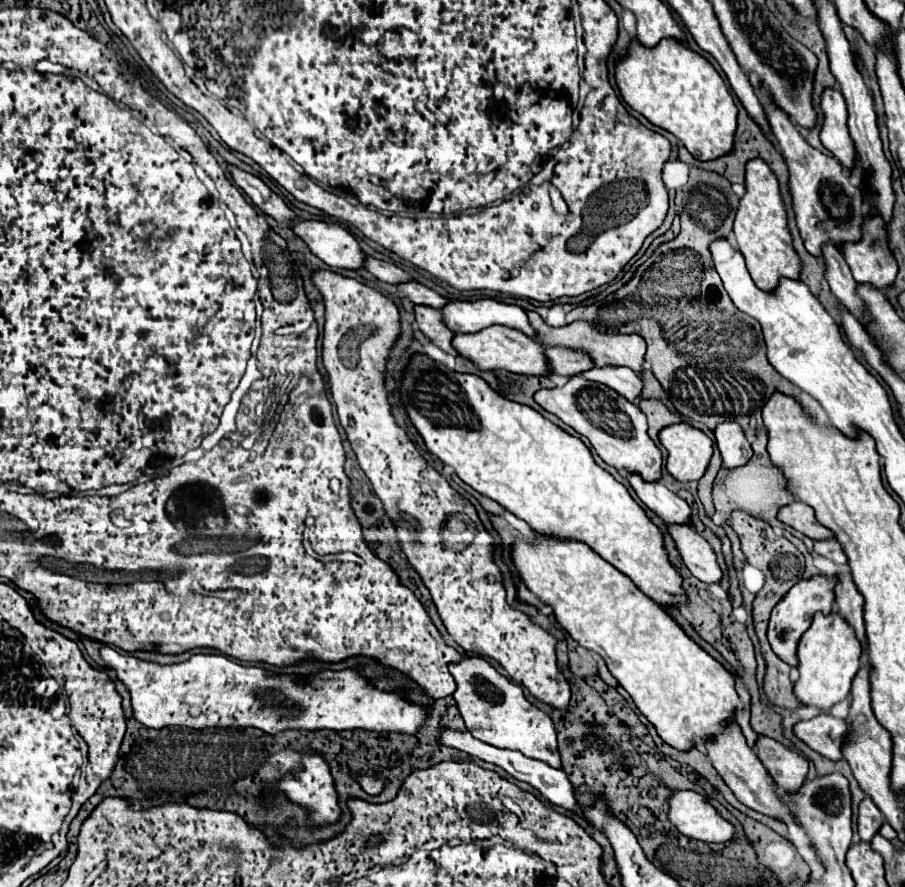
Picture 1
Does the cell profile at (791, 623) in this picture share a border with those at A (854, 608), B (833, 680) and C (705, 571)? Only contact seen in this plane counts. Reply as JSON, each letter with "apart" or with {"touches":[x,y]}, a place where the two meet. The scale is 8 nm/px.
{"A":{"touches":[833,588]},"B":{"touches":[805,631]},"C":"apart"}

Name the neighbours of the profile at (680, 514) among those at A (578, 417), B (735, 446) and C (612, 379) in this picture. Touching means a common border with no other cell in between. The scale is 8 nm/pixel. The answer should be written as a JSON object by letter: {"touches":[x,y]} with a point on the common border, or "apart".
{"A":{"touches":[642,478]},"B":"apart","C":"apart"}

